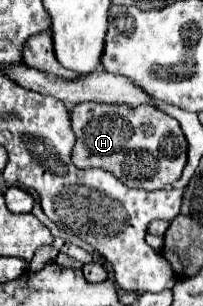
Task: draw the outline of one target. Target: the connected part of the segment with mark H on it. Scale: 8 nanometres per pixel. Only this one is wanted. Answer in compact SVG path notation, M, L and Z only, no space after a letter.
M85 102L71 110L71 126L77 136L73 164L77 168L107 170L129 188L167 188L181 178L187 164L187 142L179 122L153 106L129 108Z

